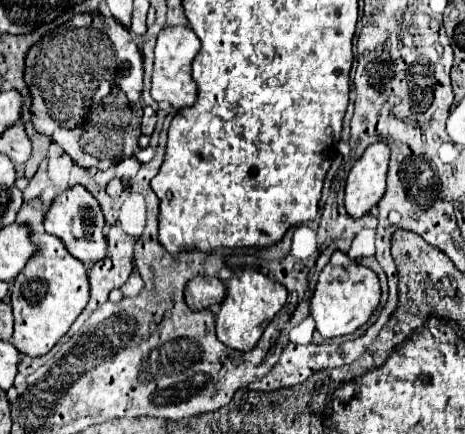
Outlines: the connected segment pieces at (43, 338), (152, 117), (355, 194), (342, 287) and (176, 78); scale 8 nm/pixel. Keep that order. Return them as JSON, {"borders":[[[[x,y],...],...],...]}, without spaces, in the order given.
{"borders":[[[[32,232],[32,242],[36,244],[36,256],[28,260],[12,284],[14,336],[10,342],[22,354],[42,356],[52,350],[86,308],[90,300],[90,284],[86,266],[66,252],[60,238],[48,236],[46,232]]],[[[146,106],[144,108],[144,118],[142,118],[142,132],[150,136],[154,132],[154,126],[156,126],[156,112],[150,106]]],[[[376,142],[366,148],[360,160],[350,168],[344,190],[344,206],[350,218],[362,218],[372,206],[380,202],[386,190],[386,170],[390,150],[386,144]]],[[[334,252],[330,262],[318,276],[314,296],[310,300],[310,316],[316,322],[316,330],[322,338],[336,338],[344,334],[352,334],[360,328],[376,310],[380,300],[380,284],[378,276],[358,262],[350,260],[344,252]]],[[[166,26],[158,34],[154,50],[154,74],[152,74],[152,98],[156,102],[170,102],[174,108],[184,108],[196,102],[196,84],[192,80],[192,60],[200,50],[200,40],[190,26]]]]}

